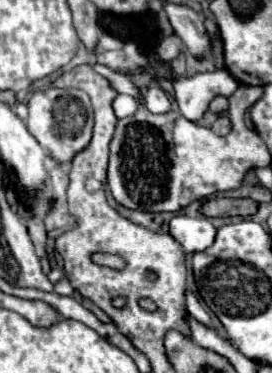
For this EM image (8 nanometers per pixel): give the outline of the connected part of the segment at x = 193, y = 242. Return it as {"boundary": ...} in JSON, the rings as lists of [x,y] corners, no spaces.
{"boundary":[[[175,215],[169,223],[171,235],[181,243],[187,253],[199,253],[213,245],[217,229],[207,217]]]}

